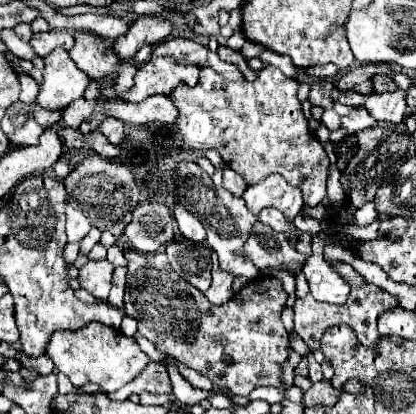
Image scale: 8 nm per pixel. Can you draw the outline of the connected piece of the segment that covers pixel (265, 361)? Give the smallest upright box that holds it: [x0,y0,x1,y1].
[124,251,288,395]

